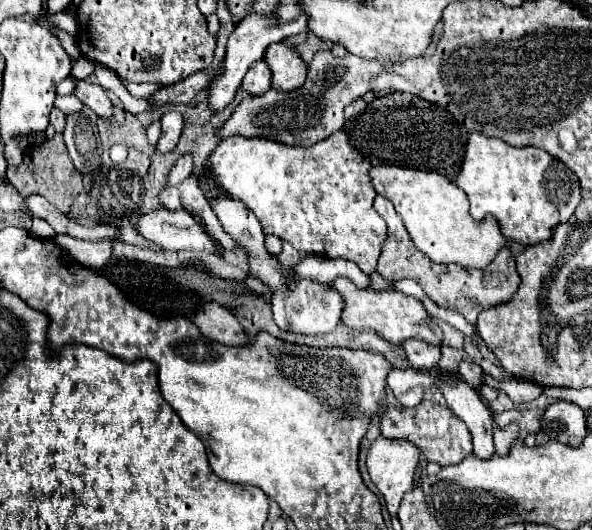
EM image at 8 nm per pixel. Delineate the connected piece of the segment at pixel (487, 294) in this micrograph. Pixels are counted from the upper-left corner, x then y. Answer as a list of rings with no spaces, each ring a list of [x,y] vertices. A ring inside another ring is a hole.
[[[376,196],[374,210],[388,224],[388,240],[386,240],[386,246],[382,248],[382,256],[378,260],[378,274],[382,278],[386,278],[390,282],[396,282],[402,278],[414,280],[416,284],[422,286],[422,290],[430,296],[432,302],[436,302],[442,308],[462,314],[470,324],[476,324],[476,316],[482,310],[510,300],[512,294],[518,290],[520,278],[516,272],[514,256],[510,254],[508,248],[504,248],[486,270],[462,270],[454,264],[446,264],[446,266],[434,264],[426,256],[422,256],[422,252],[418,252],[418,248],[414,248],[414,242],[410,240],[410,234],[406,232],[406,226],[402,224],[398,212],[394,212],[394,206],[390,204],[390,200],[386,200],[384,196]]]

